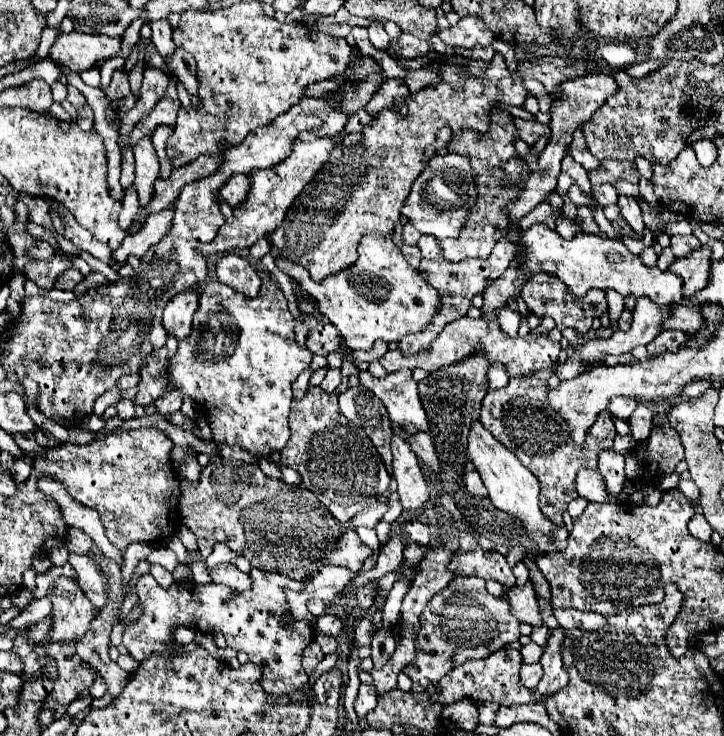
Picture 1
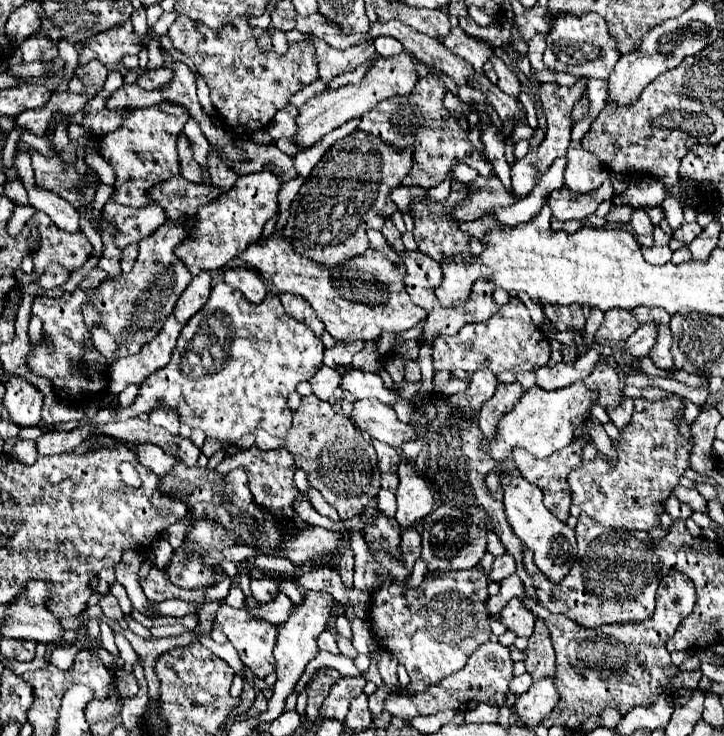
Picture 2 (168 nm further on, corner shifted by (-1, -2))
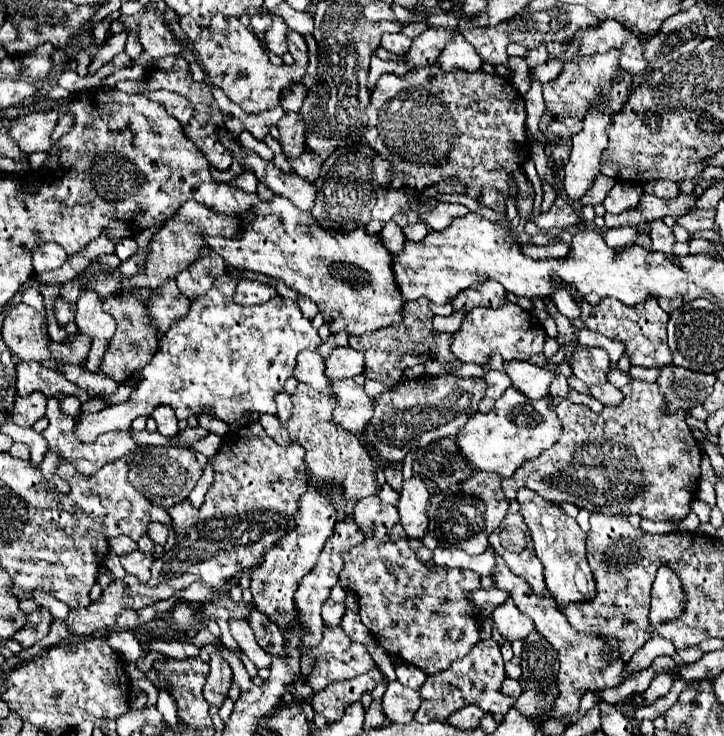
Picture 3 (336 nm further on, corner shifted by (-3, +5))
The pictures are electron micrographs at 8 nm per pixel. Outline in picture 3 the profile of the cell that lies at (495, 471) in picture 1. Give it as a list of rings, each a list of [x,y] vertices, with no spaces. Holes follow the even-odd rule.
[[[519,488],[517,502],[521,506],[523,520],[531,530],[533,548],[545,568],[545,582],[553,598],[561,604],[591,600],[595,596],[595,582],[585,558],[585,532],[581,530],[577,520],[569,518],[559,504],[547,502],[529,488]]]

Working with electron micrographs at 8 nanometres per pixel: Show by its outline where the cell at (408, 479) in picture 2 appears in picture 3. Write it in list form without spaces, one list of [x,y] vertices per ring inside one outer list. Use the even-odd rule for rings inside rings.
[[[417,474],[403,482],[403,490],[401,490],[397,508],[399,508],[401,524],[407,532],[407,536],[411,536],[411,538],[425,536],[427,524],[429,524],[429,520],[427,520],[429,498],[431,498],[431,494],[427,490],[427,484]]]

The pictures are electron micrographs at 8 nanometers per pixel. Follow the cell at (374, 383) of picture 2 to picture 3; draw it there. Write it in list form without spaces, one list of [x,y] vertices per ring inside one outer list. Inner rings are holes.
[[[351,346],[335,348],[333,354],[325,360],[327,368],[325,374],[331,380],[343,380],[343,378],[355,378],[363,374],[363,354],[353,350]]]

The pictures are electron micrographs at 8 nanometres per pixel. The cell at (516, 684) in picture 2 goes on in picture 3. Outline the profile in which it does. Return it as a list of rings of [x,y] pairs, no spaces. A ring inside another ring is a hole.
[[[507,678],[507,680],[501,684],[501,692],[507,694],[507,696],[513,696],[513,698],[517,698],[517,694],[521,692],[521,688],[523,688],[521,680],[513,680],[513,678]]]

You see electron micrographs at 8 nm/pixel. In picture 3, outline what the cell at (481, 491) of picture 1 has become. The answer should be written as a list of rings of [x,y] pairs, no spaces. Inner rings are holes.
[[[631,382],[631,394],[615,408],[605,408],[601,414],[593,414],[587,406],[561,400],[555,408],[563,434],[561,438],[545,450],[541,456],[523,462],[511,478],[501,478],[501,488],[507,500],[515,500],[515,494],[521,486],[529,486],[533,492],[541,494],[551,502],[571,502],[589,512],[601,514],[639,514],[649,520],[683,520],[689,514],[689,504],[695,496],[699,484],[699,464],[701,448],[691,436],[687,426],[687,410],[669,412],[665,408],[665,398],[659,392],[657,382]]]

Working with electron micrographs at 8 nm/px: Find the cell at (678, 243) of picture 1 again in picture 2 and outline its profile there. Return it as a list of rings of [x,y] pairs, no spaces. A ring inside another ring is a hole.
[[[683,223],[679,229],[673,231],[673,237],[683,241],[683,243],[691,243],[699,233],[701,233],[699,223]]]

